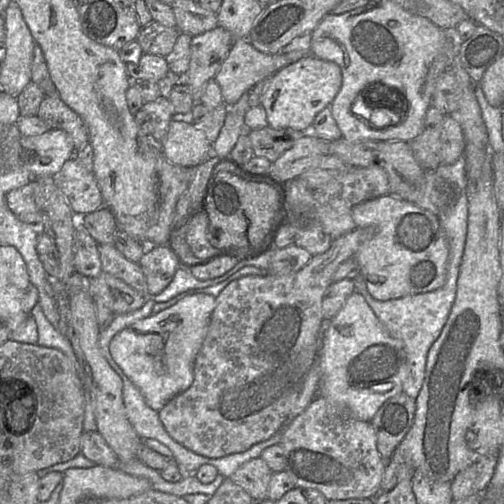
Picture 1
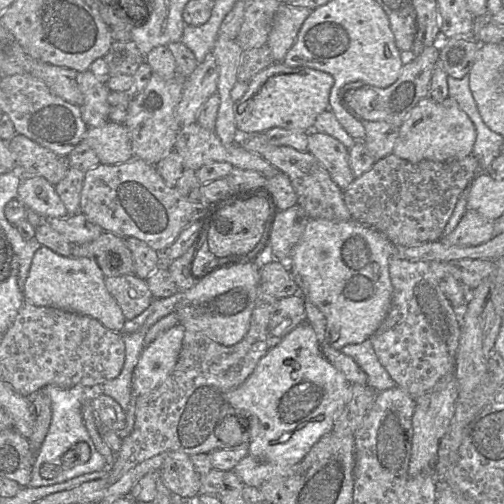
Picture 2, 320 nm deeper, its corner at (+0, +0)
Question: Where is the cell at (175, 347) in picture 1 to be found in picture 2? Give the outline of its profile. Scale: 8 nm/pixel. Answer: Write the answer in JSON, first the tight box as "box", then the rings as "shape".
{"box":[132,324,185,397],"shape":[[[177,324],[159,335],[151,344],[145,346],[132,374],[133,397],[142,396],[155,390],[166,380],[177,363],[185,332],[185,327]]]}

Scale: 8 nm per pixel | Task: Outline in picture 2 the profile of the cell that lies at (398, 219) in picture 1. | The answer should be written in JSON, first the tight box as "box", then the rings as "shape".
{"box":[287,219,396,350],"shape":[[[328,219],[309,220],[299,242],[291,251],[290,257],[287,260],[287,264],[292,271],[297,284],[300,287],[300,295],[302,295],[305,300],[312,302],[325,316],[327,325],[325,327],[324,340],[321,343],[321,346],[329,345],[334,349],[340,350],[346,345],[356,344],[367,340],[378,329],[380,324],[385,319],[392,301],[393,287],[389,274],[389,263],[393,258],[395,246],[396,245],[394,243],[392,243],[380,232],[361,224],[354,219],[347,221],[333,221]]]}

